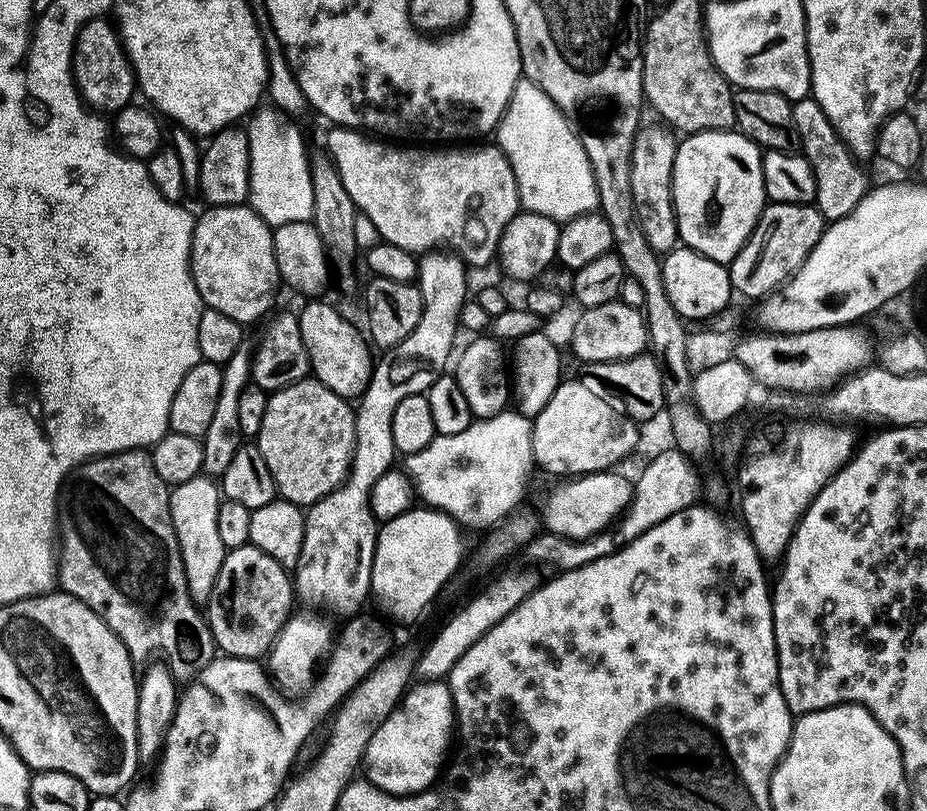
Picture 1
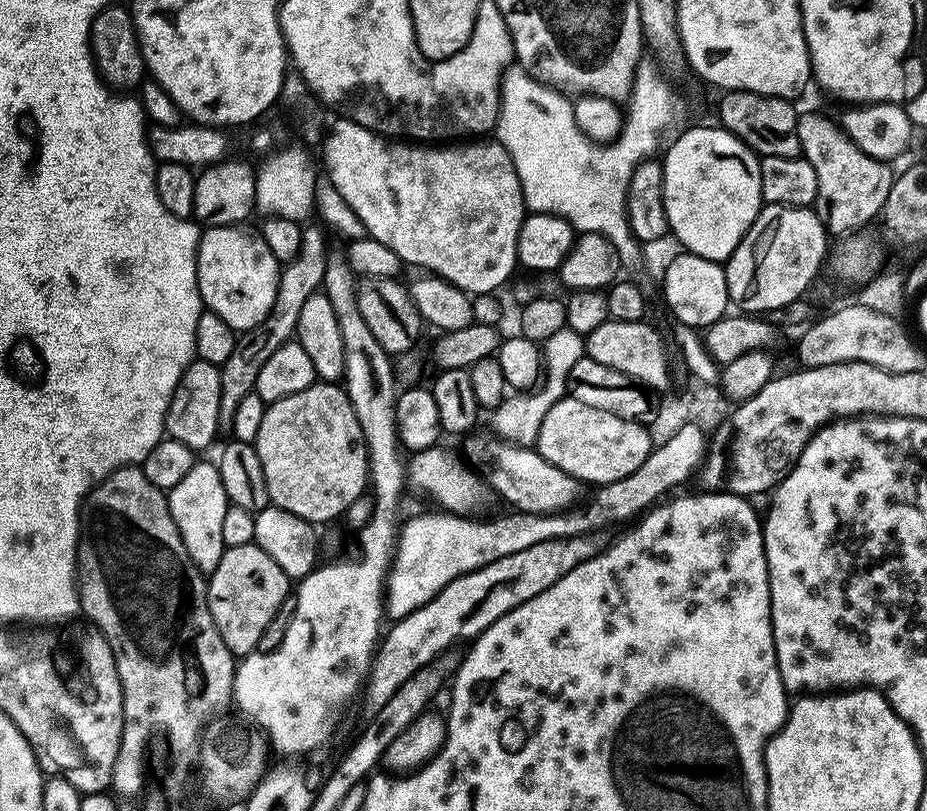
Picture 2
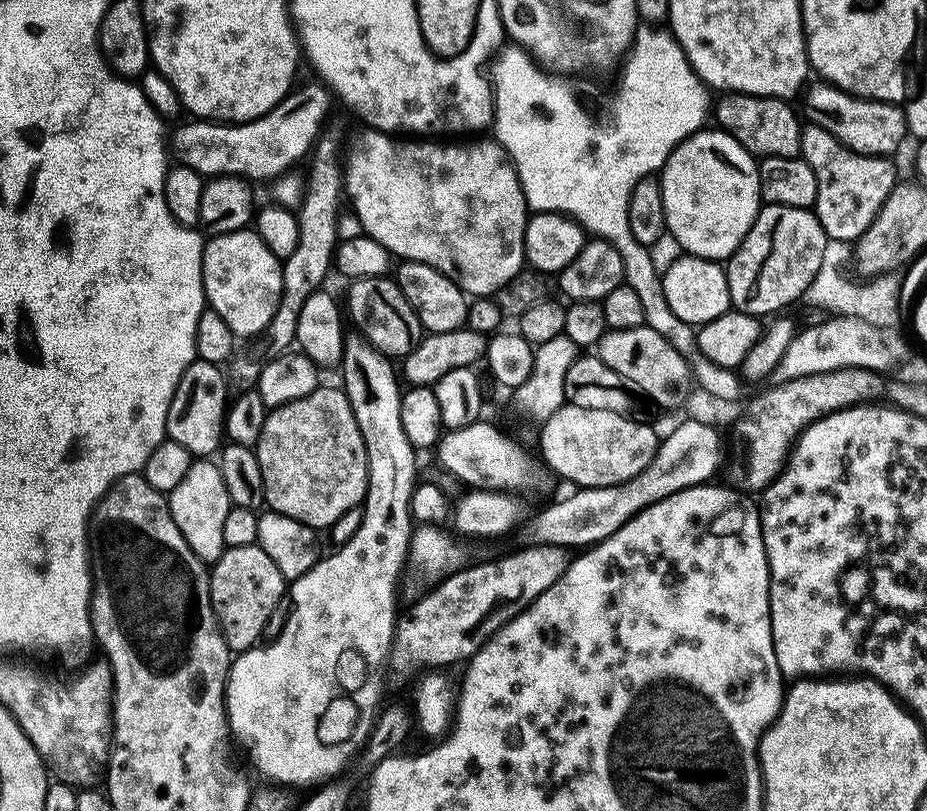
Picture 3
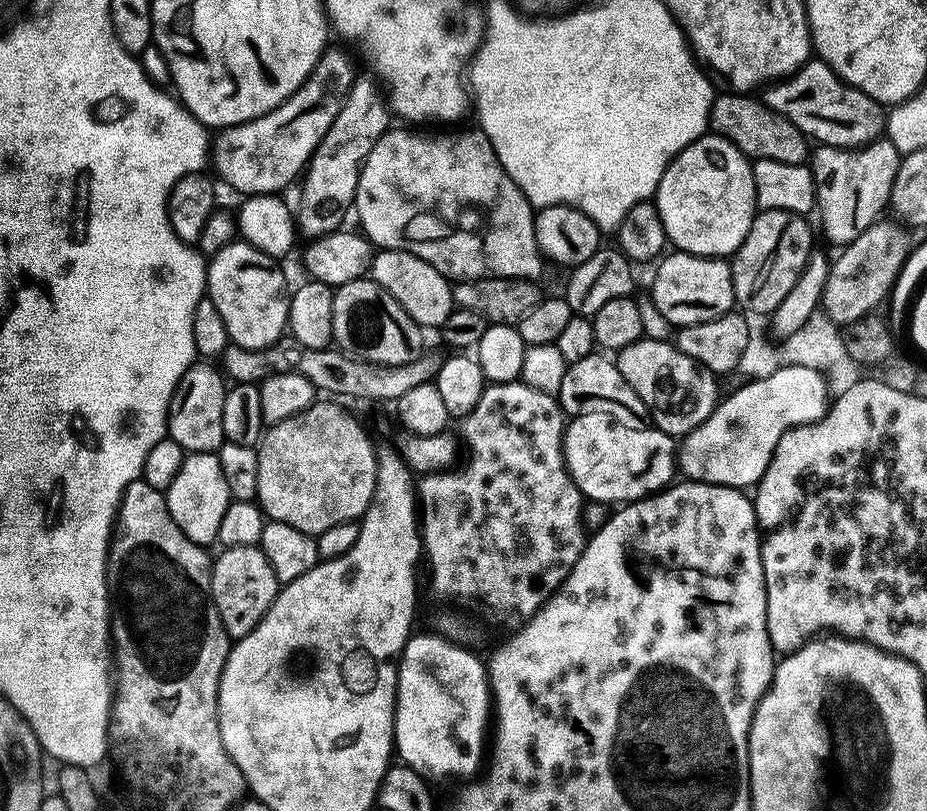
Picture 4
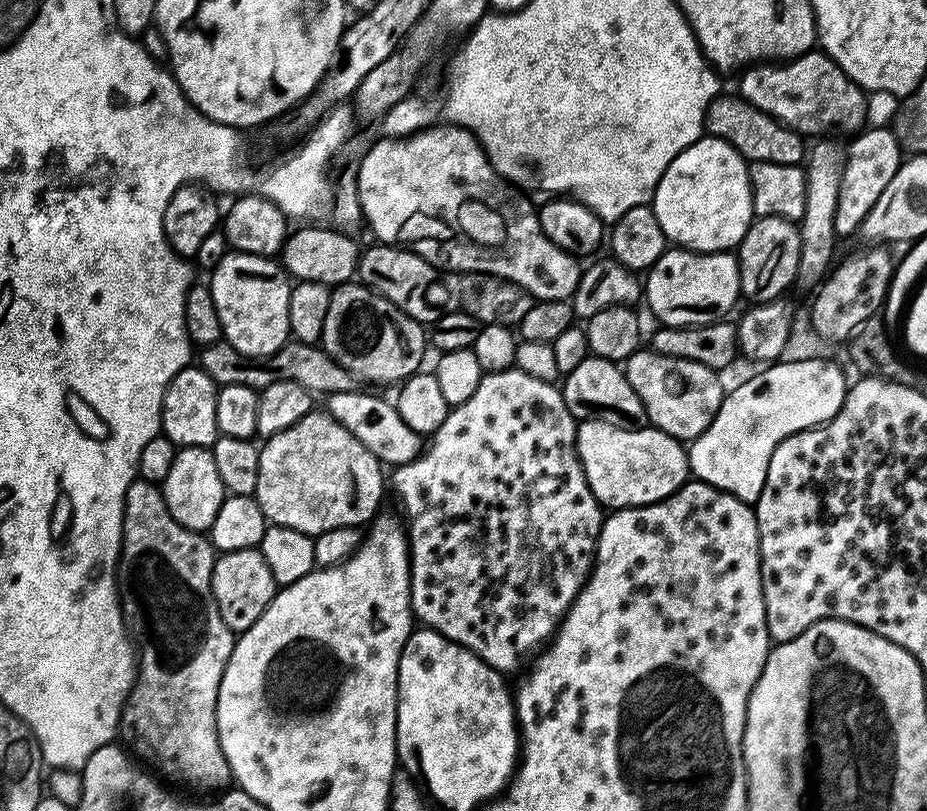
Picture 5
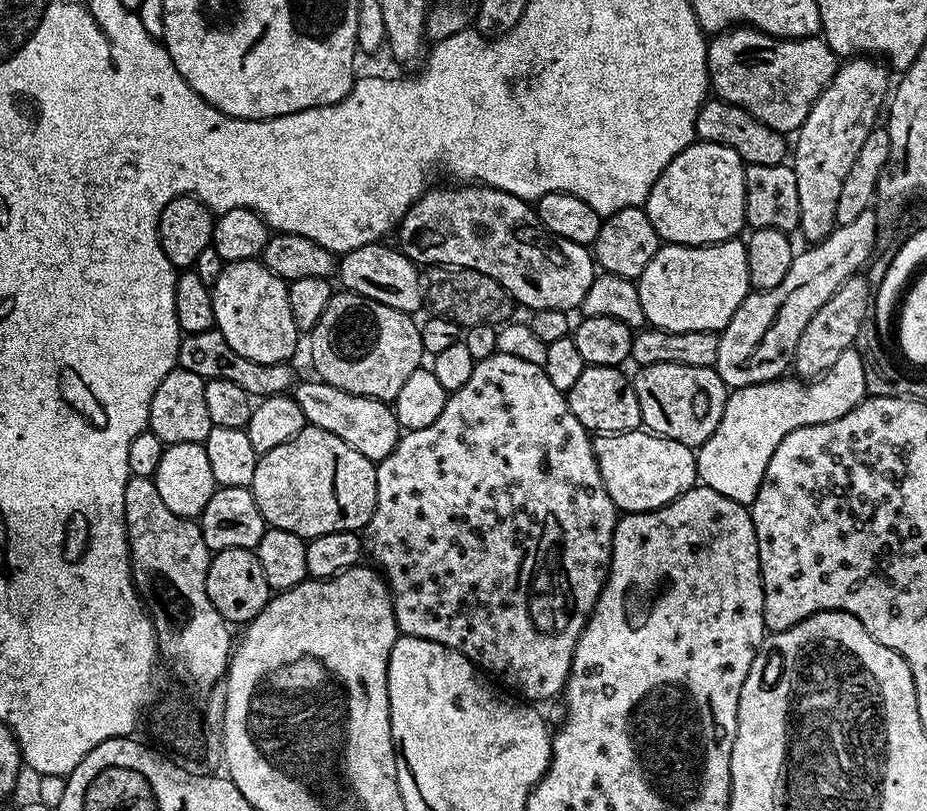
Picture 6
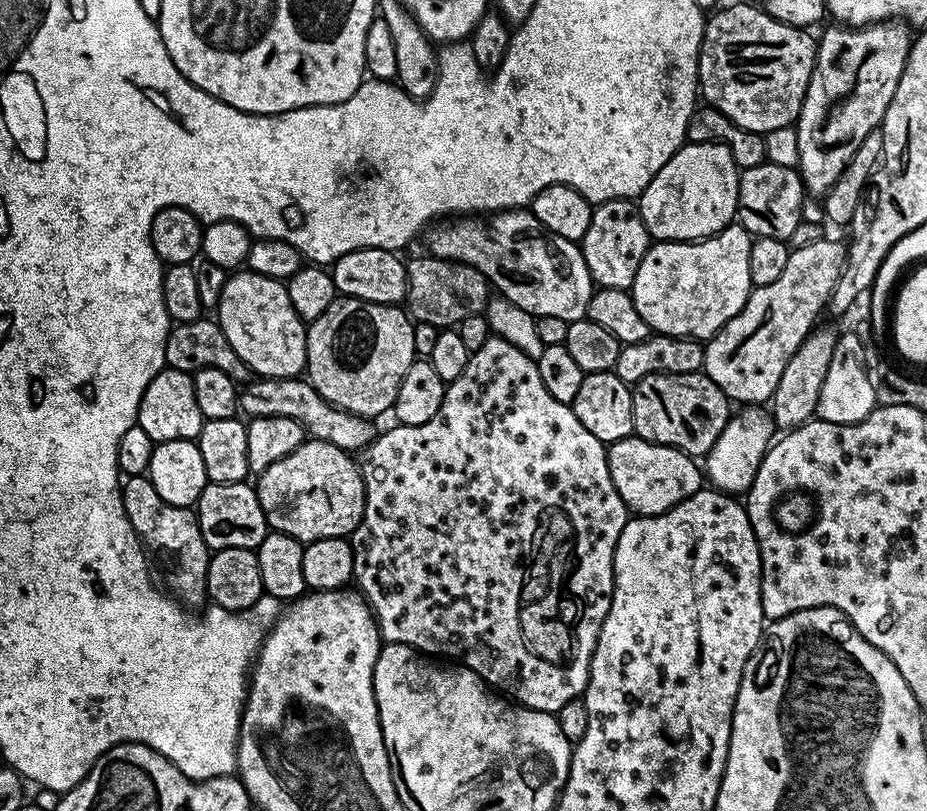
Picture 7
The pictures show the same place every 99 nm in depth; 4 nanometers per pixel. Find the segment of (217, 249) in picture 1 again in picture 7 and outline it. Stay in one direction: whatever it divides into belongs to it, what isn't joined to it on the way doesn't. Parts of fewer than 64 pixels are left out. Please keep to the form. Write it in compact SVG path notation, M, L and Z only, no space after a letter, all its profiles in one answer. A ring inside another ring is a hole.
M247 270L233 271L222 286L218 323L230 346L234 346L234 354L238 354L257 377L291 380L305 371L308 329L294 306L290 306L285 281Z

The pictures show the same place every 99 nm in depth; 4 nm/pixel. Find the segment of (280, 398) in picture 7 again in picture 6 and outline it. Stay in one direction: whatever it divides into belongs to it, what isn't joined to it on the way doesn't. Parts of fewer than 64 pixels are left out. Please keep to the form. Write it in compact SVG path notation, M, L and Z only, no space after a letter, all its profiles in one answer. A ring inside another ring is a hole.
M319 378L311 379L301 379L294 389L296 401L298 406L302 406L302 414L308 424L330 430L330 434L338 434L346 446L354 446L354 450L367 460L379 462L391 454L402 435L391 403L338 390L338 386L330 386Z

